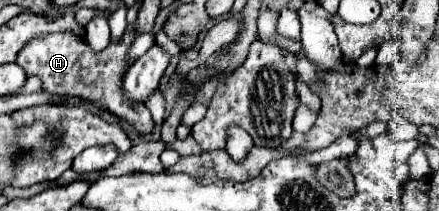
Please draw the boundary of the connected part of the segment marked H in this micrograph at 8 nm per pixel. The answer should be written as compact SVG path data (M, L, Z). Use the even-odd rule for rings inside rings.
M126 30L120 42L110 44L110 48L102 50L102 54L94 54L88 42L82 38L74 38L74 34L50 34L46 38L26 44L18 54L18 64L26 70L28 76L38 76L46 92L100 100L102 106L108 106L112 114L120 116L122 120L132 124L138 134L146 136L146 134L152 134L154 130L154 122L152 122L148 108L146 106L132 108L132 106L126 106L126 102L122 102L122 78L126 72L126 50L130 48L132 42L134 42L134 34Z

